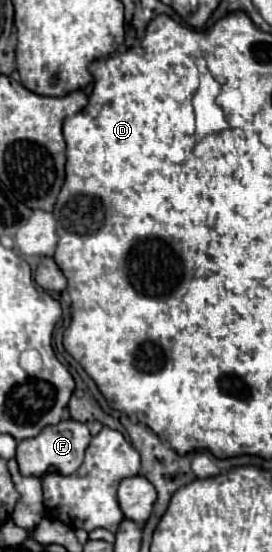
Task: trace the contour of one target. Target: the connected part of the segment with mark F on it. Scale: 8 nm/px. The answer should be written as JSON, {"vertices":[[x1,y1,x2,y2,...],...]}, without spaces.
{"vertices":[[68,419,68,421,60,421,58,425,48,425,36,437,30,437,30,439,24,439,18,443,16,461,18,461,20,473,26,477,32,475,32,477,42,479,48,473,48,469,54,467,60,475,70,475,82,465,84,451,88,447,90,439,92,439,92,435,90,435,88,427,80,421]]}

